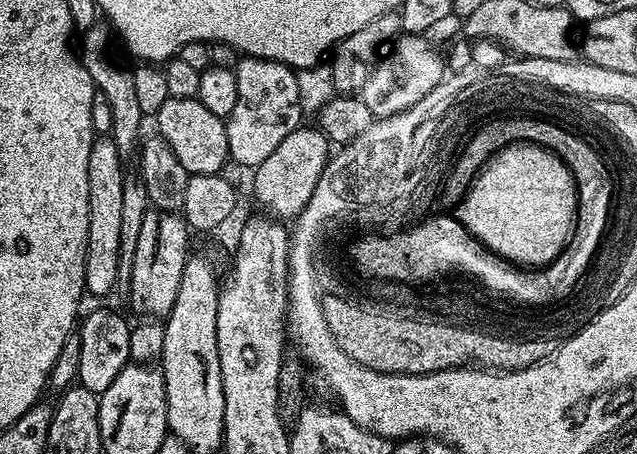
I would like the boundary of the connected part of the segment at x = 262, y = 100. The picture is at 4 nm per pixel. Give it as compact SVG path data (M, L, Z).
M242 55L233 69L239 86L239 102L225 120L229 160L242 164L248 170L257 167L279 147L279 142L297 128L302 127L303 113L299 98L299 82L294 69L267 58Z

